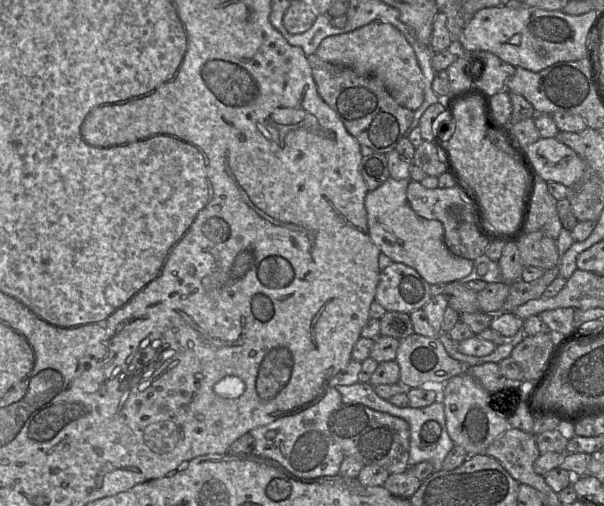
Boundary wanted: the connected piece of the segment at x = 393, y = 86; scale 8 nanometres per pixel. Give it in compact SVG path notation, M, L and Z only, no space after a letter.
M373 21L348 33L328 36L314 54L324 61L351 68L360 75L377 79L405 108L414 111L424 101L424 76L414 49L392 24Z

